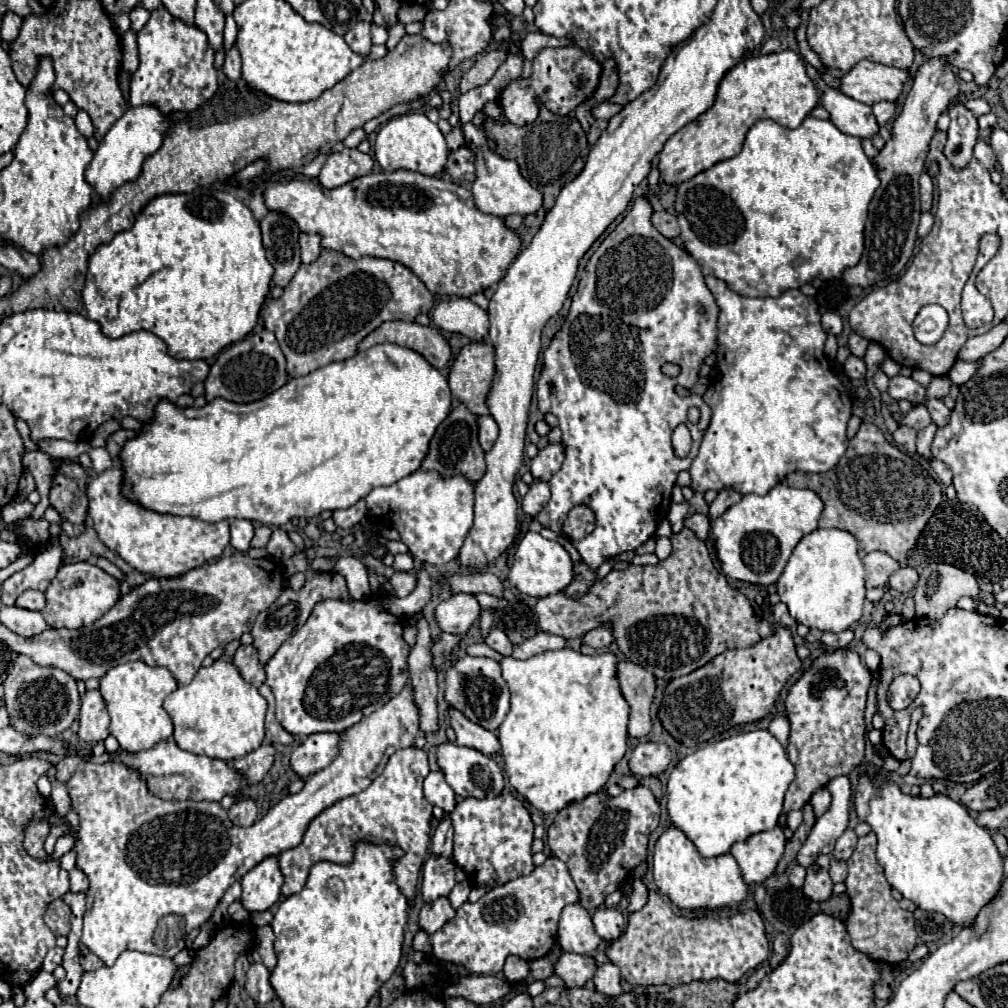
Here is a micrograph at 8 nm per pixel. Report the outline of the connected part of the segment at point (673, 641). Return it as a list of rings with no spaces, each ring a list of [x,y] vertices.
[[[684,528],[680,534],[672,534],[672,554],[658,562],[656,566],[630,566],[626,570],[612,570],[604,580],[596,582],[584,596],[572,598],[566,592],[558,592],[552,596],[544,596],[536,604],[538,614],[538,632],[548,632],[556,636],[576,638],[586,634],[588,630],[604,624],[604,620],[612,620],[614,636],[618,648],[624,652],[628,660],[646,668],[656,678],[672,680],[678,676],[686,676],[696,668],[708,664],[714,656],[732,650],[752,646],[756,640],[774,632],[774,624],[758,622],[754,616],[752,604],[748,606],[748,598],[738,590],[730,588],[726,578],[714,568],[706,544],[696,538],[696,534]]]

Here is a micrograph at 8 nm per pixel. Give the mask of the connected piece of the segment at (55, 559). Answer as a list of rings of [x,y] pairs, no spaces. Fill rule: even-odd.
[[[56,542],[50,550],[36,554],[34,562],[28,568],[16,572],[2,584],[2,604],[12,606],[14,600],[28,588],[36,588],[44,592],[50,580],[56,576],[60,564],[62,564],[62,548]]]

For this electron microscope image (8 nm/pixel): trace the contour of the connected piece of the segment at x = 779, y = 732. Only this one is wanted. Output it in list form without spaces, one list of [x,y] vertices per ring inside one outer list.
[[[774,716],[768,730],[786,746],[786,740],[788,740],[788,732],[790,732],[790,724],[788,724],[788,718],[786,716]]]

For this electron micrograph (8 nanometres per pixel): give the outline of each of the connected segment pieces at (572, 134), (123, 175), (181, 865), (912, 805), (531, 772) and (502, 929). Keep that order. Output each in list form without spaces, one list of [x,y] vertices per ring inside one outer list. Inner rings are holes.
[[[542,106],[538,120],[530,126],[512,126],[512,124],[498,126],[494,122],[486,122],[484,130],[486,136],[492,136],[498,142],[498,154],[510,160],[518,160],[522,176],[532,186],[544,192],[544,206],[536,214],[524,218],[524,226],[540,228],[556,196],[560,194],[560,188],[564,188],[564,184],[572,182],[582,172],[584,162],[588,158],[590,146],[580,122],[574,116],[556,116]]]
[[[128,106],[122,118],[118,118],[106,136],[100,140],[98,150],[86,170],[86,180],[92,184],[98,198],[108,198],[120,184],[136,180],[140,168],[148,156],[152,156],[162,140],[164,132],[170,128],[170,118],[162,114],[156,106]]]
[[[404,686],[398,696],[386,702],[380,710],[370,716],[364,716],[358,724],[350,726],[340,734],[338,740],[338,756],[332,760],[330,766],[314,772],[304,788],[298,794],[290,794],[280,800],[262,820],[258,820],[252,828],[236,828],[230,820],[226,810],[218,802],[166,802],[152,796],[140,776],[124,764],[106,762],[80,762],[72,778],[66,782],[72,810],[80,818],[80,828],[74,842],[76,852],[76,866],[88,876],[90,890],[86,914],[84,914],[84,930],[80,936],[82,946],[86,946],[92,954],[96,954],[106,966],[112,966],[116,958],[124,950],[138,950],[158,956],[176,956],[182,948],[186,948],[186,938],[190,930],[202,926],[210,920],[216,904],[220,902],[226,888],[238,880],[238,870],[244,864],[244,848],[246,848],[246,872],[252,870],[256,864],[266,860],[268,856],[280,856],[282,852],[296,848],[302,842],[302,836],[308,824],[328,806],[336,804],[338,800],[358,794],[372,784],[372,780],[384,770],[392,752],[408,748],[414,744],[420,732],[418,722],[418,708],[414,702],[412,686]],[[180,910],[184,918],[184,934],[170,934],[172,930],[162,930],[162,946],[156,944],[154,932],[158,930],[158,920],[162,916],[174,914]]]
[[[864,776],[854,804],[858,818],[864,818],[878,836],[876,856],[892,888],[918,908],[946,916],[958,928],[974,926],[980,910],[996,898],[1004,882],[1004,858],[990,832],[980,828],[962,804],[944,794],[914,798],[890,782],[882,782],[876,794],[876,784]]]
[[[562,648],[546,650],[528,660],[514,660],[506,656],[500,666],[512,694],[512,708],[498,728],[498,740],[502,744],[502,758],[506,762],[510,784],[544,814],[558,812],[564,806],[598,792],[626,752],[630,704],[622,696],[616,676],[618,656],[614,652],[584,656],[572,648]]]
[[[556,856],[536,866],[532,876],[516,878],[500,888],[488,890],[478,902],[464,902],[452,920],[434,934],[434,956],[464,966],[470,974],[494,976],[504,960],[514,954],[524,960],[542,958],[557,941],[557,927],[564,906],[578,902],[578,888],[568,868]]]

